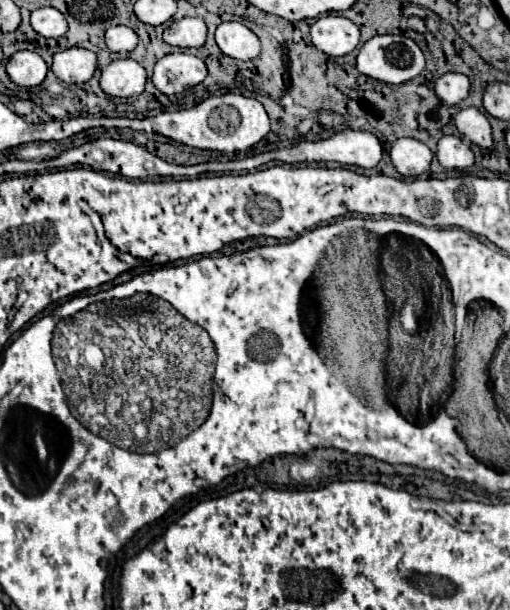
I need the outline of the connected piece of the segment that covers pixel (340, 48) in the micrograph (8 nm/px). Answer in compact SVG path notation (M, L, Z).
M321 16L311 26L311 42L327 56L345 56L359 44L359 28L343 16Z

